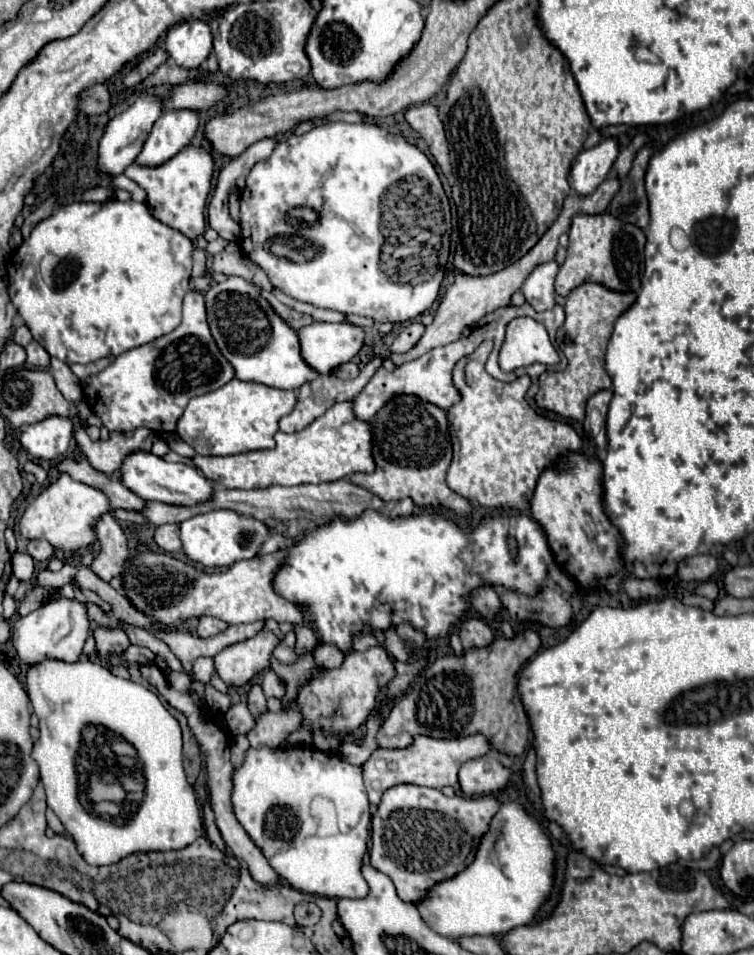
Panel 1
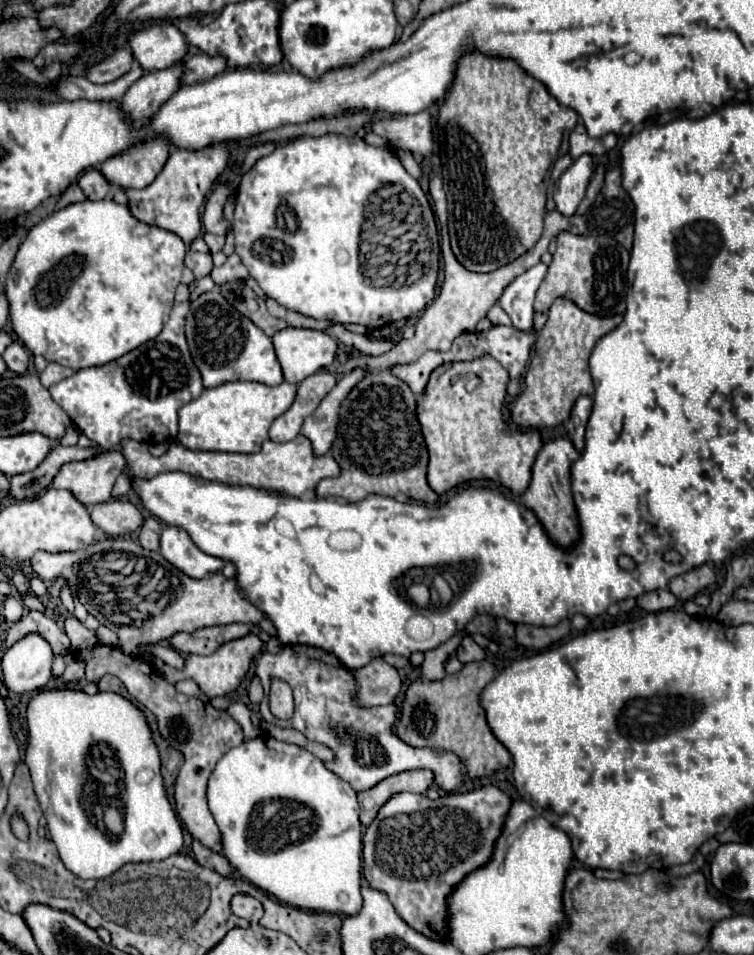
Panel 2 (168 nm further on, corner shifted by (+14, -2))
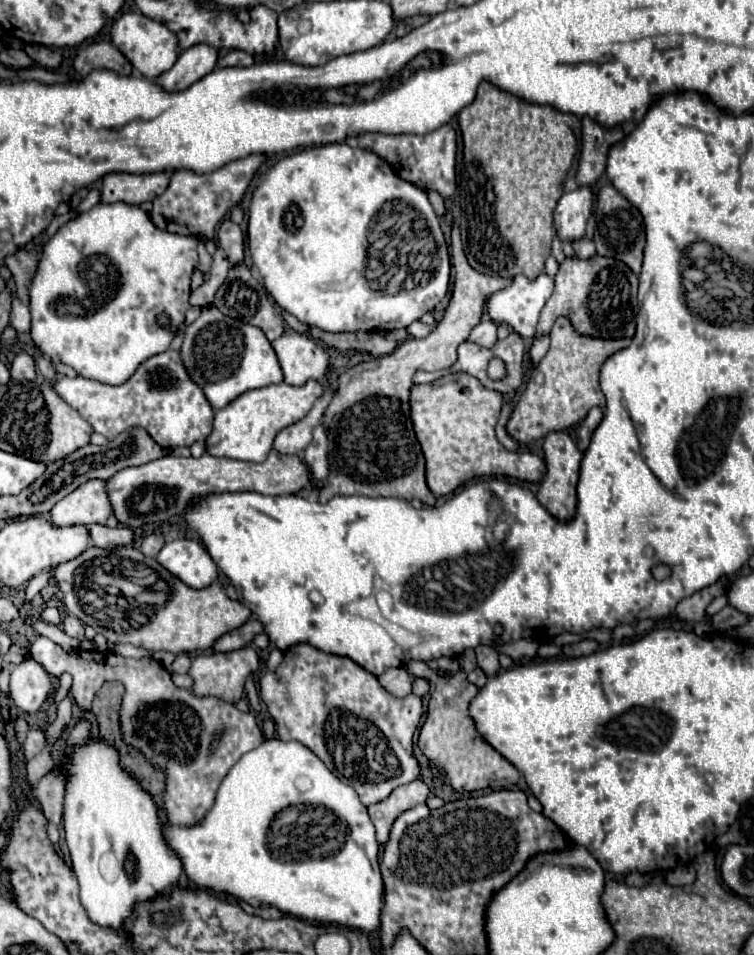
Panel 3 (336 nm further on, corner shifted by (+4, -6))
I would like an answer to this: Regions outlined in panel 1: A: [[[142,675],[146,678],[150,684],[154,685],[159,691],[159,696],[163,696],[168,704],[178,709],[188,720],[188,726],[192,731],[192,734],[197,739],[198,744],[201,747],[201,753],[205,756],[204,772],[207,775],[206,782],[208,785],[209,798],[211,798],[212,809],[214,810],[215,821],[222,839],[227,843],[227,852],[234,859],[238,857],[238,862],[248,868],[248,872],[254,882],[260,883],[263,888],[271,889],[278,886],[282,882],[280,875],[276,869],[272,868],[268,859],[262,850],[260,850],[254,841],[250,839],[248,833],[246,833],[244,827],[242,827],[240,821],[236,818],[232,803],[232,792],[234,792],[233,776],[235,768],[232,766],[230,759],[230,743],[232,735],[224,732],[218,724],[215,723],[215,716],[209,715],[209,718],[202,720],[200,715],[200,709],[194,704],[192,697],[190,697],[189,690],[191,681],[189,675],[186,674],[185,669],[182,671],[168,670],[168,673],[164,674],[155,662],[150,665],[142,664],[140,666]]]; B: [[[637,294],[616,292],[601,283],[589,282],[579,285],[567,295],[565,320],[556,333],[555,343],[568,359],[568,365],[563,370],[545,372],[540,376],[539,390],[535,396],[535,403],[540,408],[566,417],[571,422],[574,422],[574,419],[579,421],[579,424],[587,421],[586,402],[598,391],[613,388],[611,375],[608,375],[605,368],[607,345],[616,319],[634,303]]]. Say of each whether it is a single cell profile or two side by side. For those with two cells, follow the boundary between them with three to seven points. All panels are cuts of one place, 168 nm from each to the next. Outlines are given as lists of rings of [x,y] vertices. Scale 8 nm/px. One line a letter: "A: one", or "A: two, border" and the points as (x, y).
A: two, border (165, 674), (165, 679), (171, 686), (178, 691), (188, 692)
B: one

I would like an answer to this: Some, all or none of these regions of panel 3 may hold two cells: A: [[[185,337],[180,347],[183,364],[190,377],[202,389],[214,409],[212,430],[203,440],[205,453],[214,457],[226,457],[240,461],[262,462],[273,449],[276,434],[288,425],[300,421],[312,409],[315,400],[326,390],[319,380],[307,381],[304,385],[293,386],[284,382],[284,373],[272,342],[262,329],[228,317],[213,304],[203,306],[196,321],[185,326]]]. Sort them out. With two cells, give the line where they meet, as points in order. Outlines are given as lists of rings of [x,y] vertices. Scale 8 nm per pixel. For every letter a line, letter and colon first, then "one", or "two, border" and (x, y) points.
A: two, border (283, 382), (245, 390), (230, 402), (214, 411)

